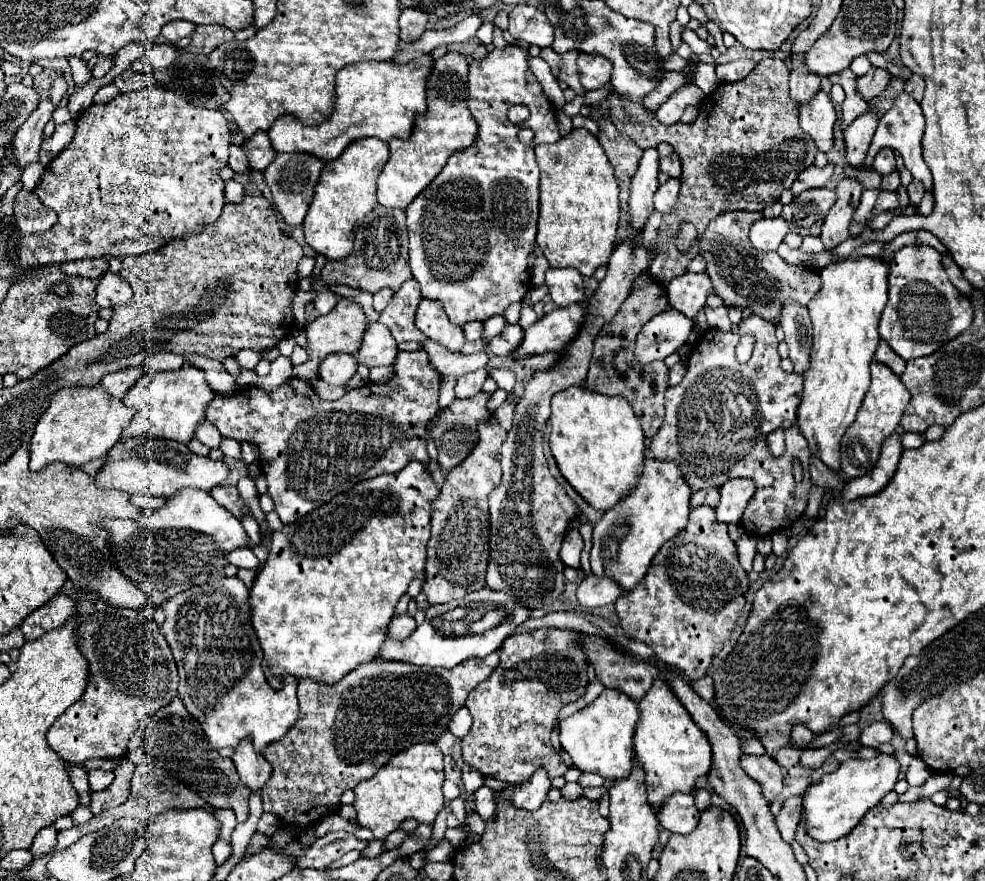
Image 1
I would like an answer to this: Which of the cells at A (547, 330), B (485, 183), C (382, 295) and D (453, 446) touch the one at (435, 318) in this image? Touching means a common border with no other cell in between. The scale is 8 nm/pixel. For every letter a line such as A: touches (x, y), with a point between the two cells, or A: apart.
A: apart
B: touches (444, 311)
C: apart
D: apart

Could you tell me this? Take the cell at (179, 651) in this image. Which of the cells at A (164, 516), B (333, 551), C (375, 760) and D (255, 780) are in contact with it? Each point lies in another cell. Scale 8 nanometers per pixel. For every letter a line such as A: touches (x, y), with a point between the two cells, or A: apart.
A: touches (188, 588)
B: touches (261, 651)
C: touches (293, 724)
D: touches (252, 744)

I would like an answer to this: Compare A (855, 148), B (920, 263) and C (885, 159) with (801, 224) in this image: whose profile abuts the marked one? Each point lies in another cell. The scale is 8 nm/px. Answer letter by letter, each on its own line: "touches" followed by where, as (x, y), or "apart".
A: apart
B: apart
C: apart

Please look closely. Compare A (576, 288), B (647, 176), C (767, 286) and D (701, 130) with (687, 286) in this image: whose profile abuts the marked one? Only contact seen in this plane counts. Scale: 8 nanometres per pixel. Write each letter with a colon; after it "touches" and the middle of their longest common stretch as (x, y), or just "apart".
A: apart
B: apart
C: touches (709, 279)
D: touches (676, 276)

